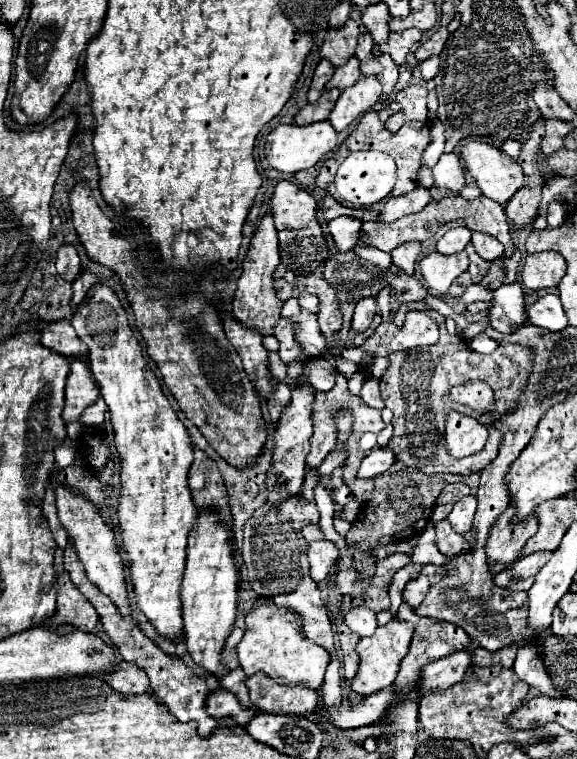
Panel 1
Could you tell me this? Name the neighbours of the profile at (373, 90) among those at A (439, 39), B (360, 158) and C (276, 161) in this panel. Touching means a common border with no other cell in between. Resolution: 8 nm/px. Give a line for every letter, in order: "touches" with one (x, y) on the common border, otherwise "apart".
A: apart
B: apart
C: touches (332, 125)

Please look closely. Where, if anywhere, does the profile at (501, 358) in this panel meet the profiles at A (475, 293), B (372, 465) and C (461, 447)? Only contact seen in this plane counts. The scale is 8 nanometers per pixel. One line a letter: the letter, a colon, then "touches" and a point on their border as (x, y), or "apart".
A: apart
B: touches (392, 452)
C: touches (469, 454)

